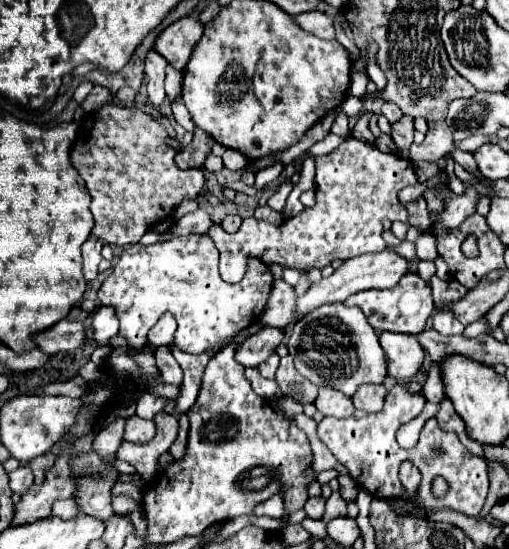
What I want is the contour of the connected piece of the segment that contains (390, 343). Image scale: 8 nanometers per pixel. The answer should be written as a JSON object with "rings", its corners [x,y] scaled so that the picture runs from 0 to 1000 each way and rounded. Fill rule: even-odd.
{"rings":[[[752,607],[752,639],[760,654],[760,683],[780,694],[811,687],[827,672],[835,650],[835,639],[815,614],[784,607]]]}

